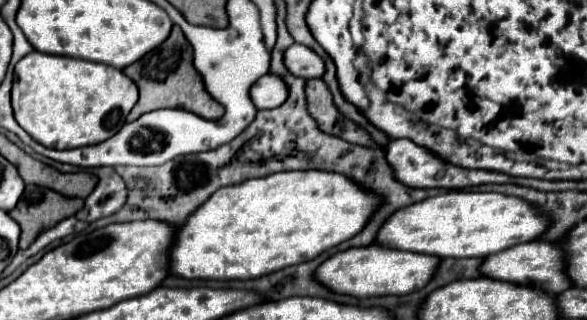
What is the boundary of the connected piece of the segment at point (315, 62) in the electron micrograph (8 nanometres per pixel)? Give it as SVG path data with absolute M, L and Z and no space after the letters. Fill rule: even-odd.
M294 43L292 47L286 49L284 63L290 69L290 73L300 75L304 79L322 77L326 71L322 57L316 51L310 51L310 47L302 47L298 43Z

